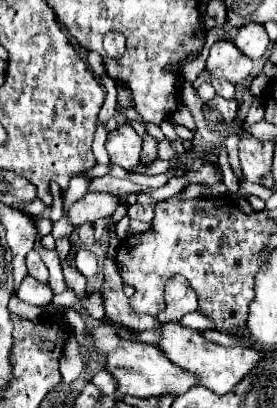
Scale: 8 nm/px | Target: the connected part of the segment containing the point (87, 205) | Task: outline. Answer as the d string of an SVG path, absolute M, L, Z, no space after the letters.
M87 192L81 200L77 200L73 206L69 206L67 216L73 224L73 228L89 222L93 224L99 218L109 218L117 208L117 198L109 194L93 194Z

